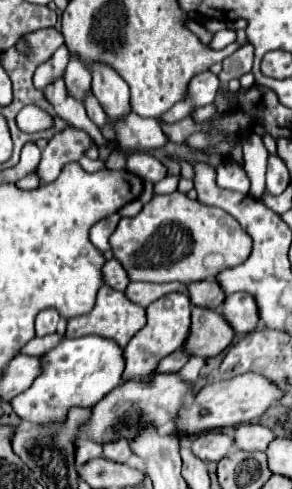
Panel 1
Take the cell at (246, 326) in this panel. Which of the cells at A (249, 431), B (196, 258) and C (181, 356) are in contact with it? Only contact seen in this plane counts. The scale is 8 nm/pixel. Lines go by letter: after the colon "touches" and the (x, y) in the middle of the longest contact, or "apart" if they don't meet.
A: apart
B: apart
C: apart

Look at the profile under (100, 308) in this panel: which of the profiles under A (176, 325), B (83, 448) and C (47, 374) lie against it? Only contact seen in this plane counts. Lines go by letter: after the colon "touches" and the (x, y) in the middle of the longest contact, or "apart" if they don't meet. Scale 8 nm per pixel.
A: touches (139, 329)
B: apart
C: touches (99, 336)

